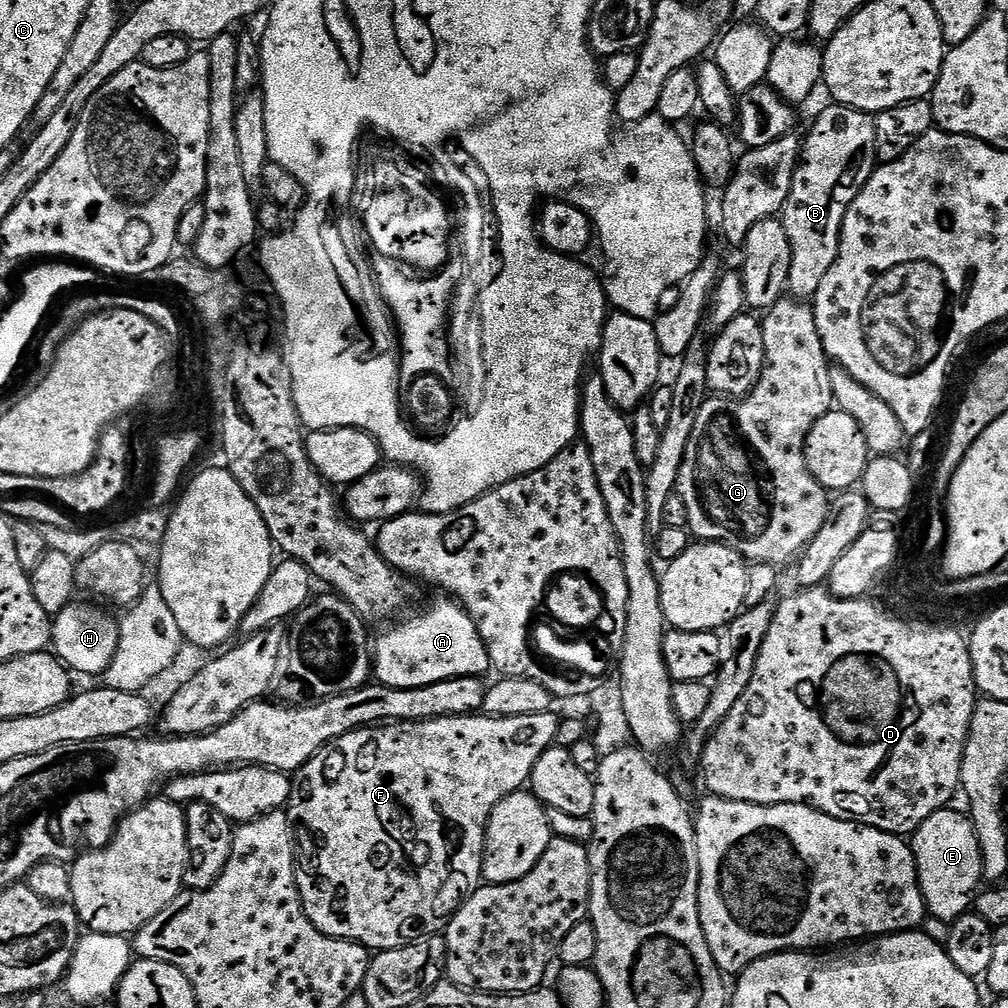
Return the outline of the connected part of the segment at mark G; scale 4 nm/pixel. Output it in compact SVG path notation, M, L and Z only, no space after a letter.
M785 298L779 300L770 309L767 315L763 317L762 323L764 325L764 337L766 338L766 358L764 359L764 369L760 375L758 386L754 386L752 393L743 398L713 395L705 402L698 414L698 422L694 422L694 434L690 438L690 446L686 446L686 458L682 462L682 470L678 474L676 487L682 502L686 502L687 529L697 541L730 546L734 550L738 550L738 554L742 554L745 560L752 564L768 563L783 566L782 564L788 563L791 565L814 536L818 534L818 530L822 530L822 526L828 521L830 493L814 478L814 474L810 474L810 470L806 466L804 443L814 426L814 422L818 422L818 418L822 418L827 412L833 411L834 405L832 391L830 390L830 361L828 355L824 352L822 338L818 334L818 326L811 307L799 299Z

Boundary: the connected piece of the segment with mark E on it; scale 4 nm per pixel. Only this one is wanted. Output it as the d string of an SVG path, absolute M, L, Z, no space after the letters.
M949 806L930 814L930 818L926 818L926 822L922 822L922 826L918 826L918 830L910 836L927 911L945 922L957 920L973 907L984 875L978 834L974 834L971 819L963 811L955 812L954 809Z

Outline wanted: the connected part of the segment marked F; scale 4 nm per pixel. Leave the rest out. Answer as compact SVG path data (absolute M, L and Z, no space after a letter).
M555 711L543 712L542 714L526 714L525 716L515 716L514 718L498 718L497 716L485 716L483 714L473 714L470 716L447 716L446 718L436 718L434 720L405 720L403 722L389 722L383 726L373 726L370 728L359 728L358 730L338 738L333 744L329 744L323 752L320 752L311 760L302 765L299 772L294 776L294 787L292 799L290 801L290 816L297 829L305 828L304 837L298 840L298 867L296 869L296 881L300 887L300 897L304 903L304 915L314 922L314 926L323 936L333 936L335 940L352 940L356 944L362 944L369 950L383 950L386 948L401 948L407 944L414 944L417 940L422 940L430 936L443 933L453 914L462 907L465 900L481 887L484 874L484 835L488 829L488 820L492 816L492 811L510 794L521 791L531 781L534 762L546 749L553 747L556 743L556 735L559 732L561 717Z

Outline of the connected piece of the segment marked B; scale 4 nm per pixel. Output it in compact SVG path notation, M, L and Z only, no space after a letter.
M835 102L829 105L829 108L821 110L820 117L813 122L808 137L806 135L803 137L800 163L796 168L793 185L790 186L789 196L785 200L782 211L786 238L790 238L790 250L792 251L788 292L796 298L815 297L818 286L822 286L822 278L826 278L830 266L834 266L838 258L840 231L842 222L846 218L846 210L854 202L854 198L858 198L858 194L878 167L876 143L874 142L875 115Z

